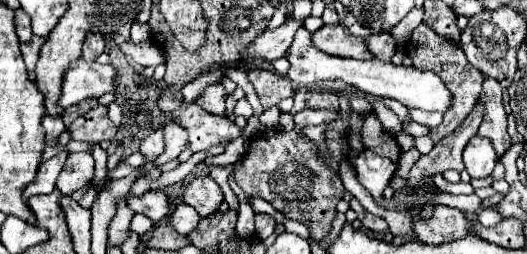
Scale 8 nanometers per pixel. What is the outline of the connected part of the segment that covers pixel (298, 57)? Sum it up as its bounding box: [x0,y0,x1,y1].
[288,28,450,112]

